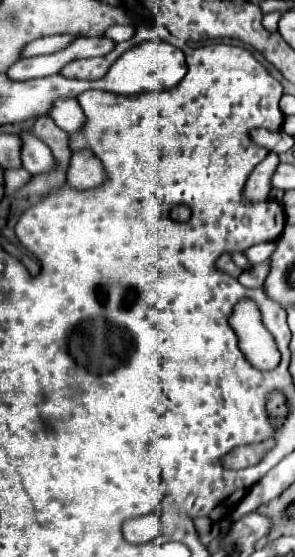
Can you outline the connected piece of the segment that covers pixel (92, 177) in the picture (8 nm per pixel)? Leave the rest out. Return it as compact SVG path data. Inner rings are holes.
M75 151L67 171L67 183L75 189L99 187L105 179L101 161L91 151Z

